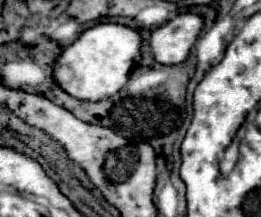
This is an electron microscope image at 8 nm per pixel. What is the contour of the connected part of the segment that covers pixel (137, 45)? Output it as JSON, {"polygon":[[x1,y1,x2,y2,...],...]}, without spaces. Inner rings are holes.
{"polygon":[[103,22,87,28,69,48,61,52,53,66,55,82,79,100,105,100,117,94,129,80,133,66,141,60,141,34,135,28]]}

